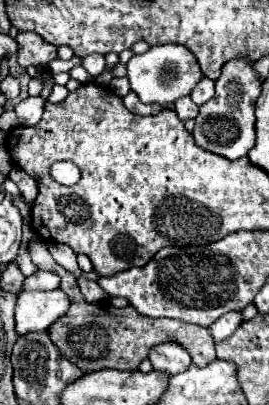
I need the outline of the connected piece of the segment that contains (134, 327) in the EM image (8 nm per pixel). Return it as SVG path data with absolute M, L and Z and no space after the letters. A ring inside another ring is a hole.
M34 237L30 241L28 249L30 249L30 257L38 265L38 269L54 271L62 277L60 289L66 291L72 299L68 313L64 317L60 317L58 323L54 323L48 331L50 331L52 341L58 345L58 349L74 365L78 365L84 373L92 373L92 371L100 371L100 369L134 371L148 357L150 349L164 341L176 341L178 345L186 347L186 351L192 357L192 363L198 367L206 367L208 363L212 363L216 359L214 341L206 327L182 323L178 319L150 319L150 317L138 315L138 311L134 311L134 307L130 307L130 305L124 309L116 309L108 301L98 301L98 303L88 305L80 293L76 277L52 259L50 251L46 249L46 243L40 237Z

